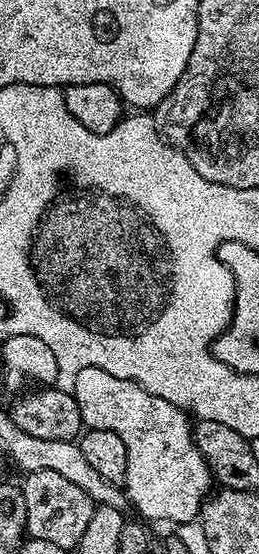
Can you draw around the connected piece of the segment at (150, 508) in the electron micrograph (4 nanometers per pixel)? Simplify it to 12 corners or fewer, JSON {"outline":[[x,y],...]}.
{"outline":[[109,371],[74,395],[114,431],[144,522],[193,521],[213,489],[193,421]]}

